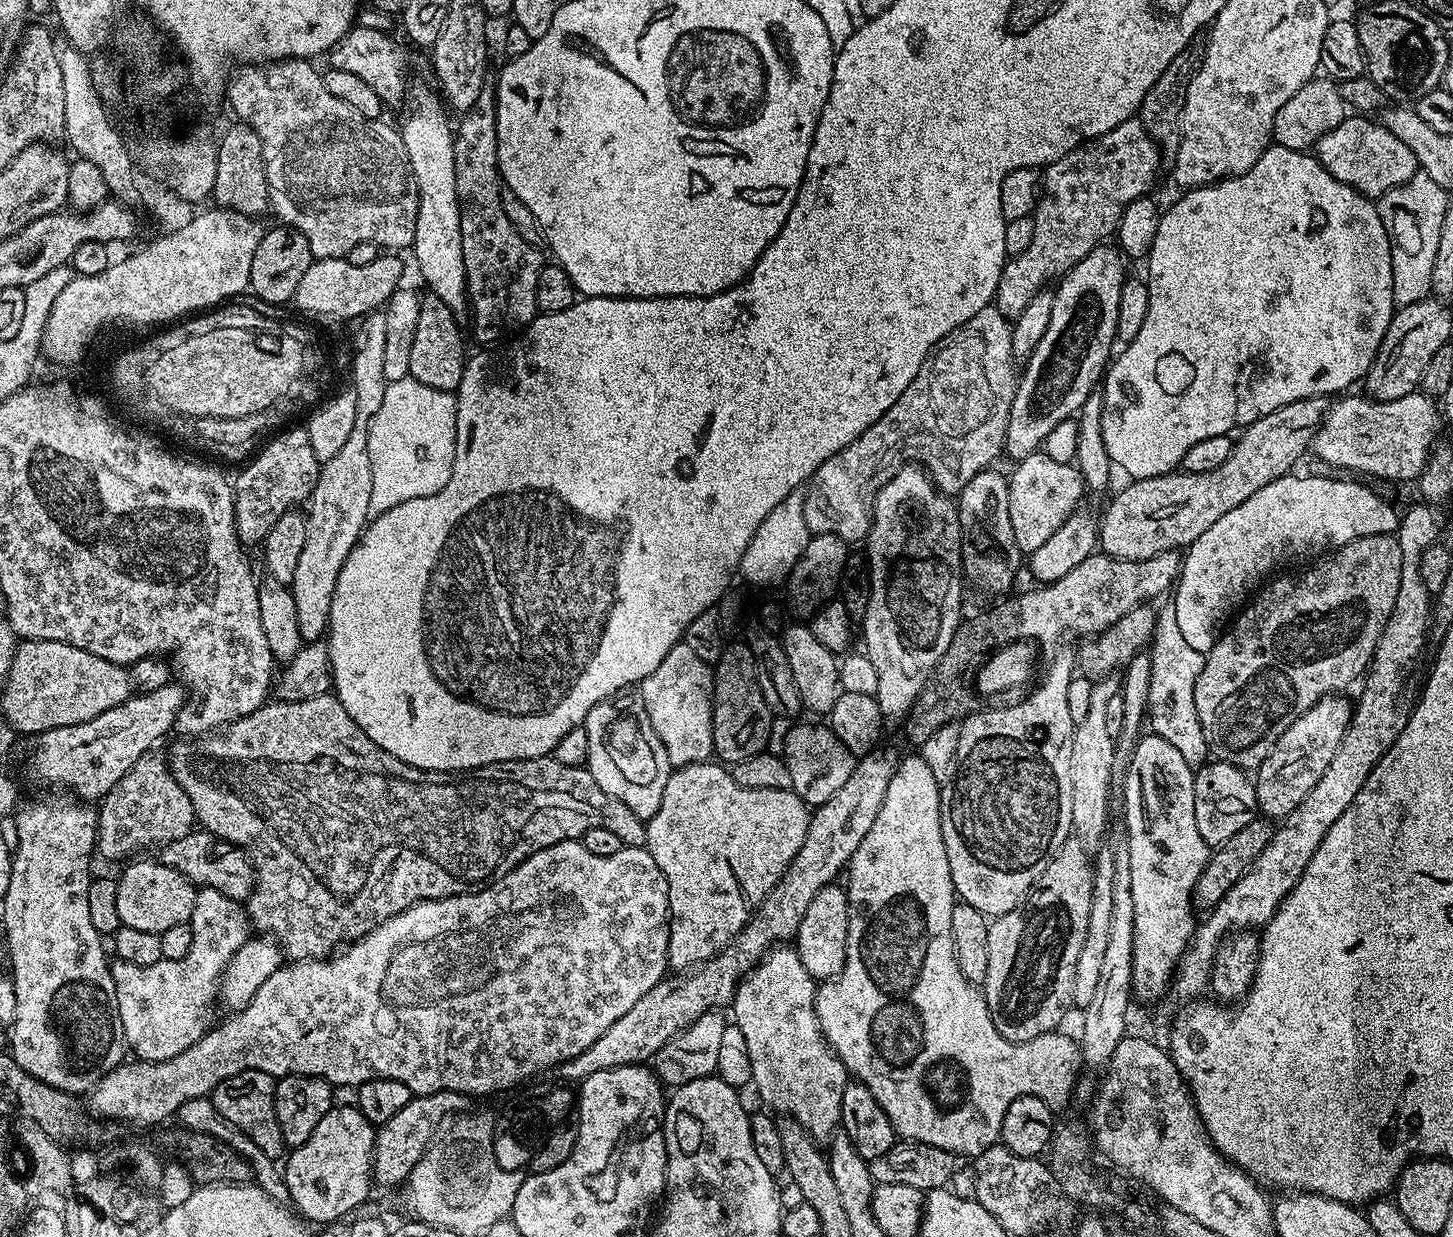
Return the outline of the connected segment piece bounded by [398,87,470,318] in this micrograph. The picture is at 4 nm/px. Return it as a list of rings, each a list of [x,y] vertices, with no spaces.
[[[413,87],[407,93],[406,109],[408,108],[408,113],[405,114],[404,121],[398,124],[398,131],[406,146],[408,161],[418,186],[418,210],[414,226],[414,242],[410,252],[411,255],[416,255],[416,268],[420,271],[421,278],[428,283],[427,291],[431,295],[442,298],[442,302],[446,302],[446,306],[450,306],[450,310],[457,318],[464,318],[469,315],[470,305],[466,266],[462,258],[462,218],[458,210],[458,186],[454,178],[454,124],[453,121],[448,121],[449,113],[434,92],[432,94],[426,88],[415,88]]]

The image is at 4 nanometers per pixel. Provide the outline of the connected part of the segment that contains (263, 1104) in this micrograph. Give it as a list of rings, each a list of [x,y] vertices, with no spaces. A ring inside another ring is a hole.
[[[242,1070],[218,1082],[218,1086],[210,1094],[210,1099],[212,1105],[218,1110],[218,1114],[222,1114],[226,1122],[238,1126],[238,1130],[242,1130],[242,1134],[246,1134],[250,1142],[254,1142],[254,1146],[262,1150],[262,1154],[280,1158],[285,1155],[286,1145],[274,1110],[276,1081],[277,1077],[266,1074],[262,1070]]]

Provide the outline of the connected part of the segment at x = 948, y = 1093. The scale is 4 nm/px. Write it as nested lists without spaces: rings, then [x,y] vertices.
[[[923,755],[908,756],[896,765],[894,778],[890,778],[890,786],[886,792],[886,802],[874,818],[874,826],[870,826],[870,834],[862,838],[862,846],[854,850],[848,859],[846,891],[848,894],[848,941],[846,942],[846,962],[840,975],[825,980],[816,989],[816,1013],[822,1034],[826,1042],[836,1051],[836,1057],[844,1064],[849,1077],[864,1084],[878,1098],[878,1106],[886,1110],[890,1122],[894,1126],[897,1137],[926,1142],[930,1146],[938,1146],[951,1152],[957,1158],[969,1156],[975,1158],[983,1154],[987,1148],[992,1148],[1000,1140],[1002,1118],[1006,1118],[1006,1109],[1010,1102],[1019,1096],[1037,1096],[1042,1098],[1054,1110],[1060,1110],[1068,1104],[1072,1096],[1072,1087],[1076,1084],[1076,1075],[1082,1069],[1082,1048],[1075,1039],[1063,1036],[1063,1031],[1047,1032],[1033,1040],[1021,1044],[1010,1042],[998,1034],[994,1022],[990,1018],[990,1010],[984,1001],[983,991],[977,985],[971,984],[962,974],[954,954],[954,934],[950,926],[954,889],[950,862],[946,854],[944,829],[942,827],[942,800],[940,804],[940,784],[937,773],[925,762]]]

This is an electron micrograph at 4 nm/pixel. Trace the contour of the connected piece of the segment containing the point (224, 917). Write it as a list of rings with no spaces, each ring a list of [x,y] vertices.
[[[236,906],[233,912],[224,908],[201,907],[197,915],[193,916],[192,941],[186,958],[177,960],[159,960],[154,966],[134,966],[134,962],[122,962],[118,959],[111,961],[114,990],[118,998],[118,1014],[124,1031],[124,1043],[142,1060],[169,1060],[182,1050],[194,1046],[208,1031],[212,1020],[212,1003],[218,1000],[220,987],[220,973],[230,962],[232,955],[250,938],[250,921],[248,913],[243,907]]]

